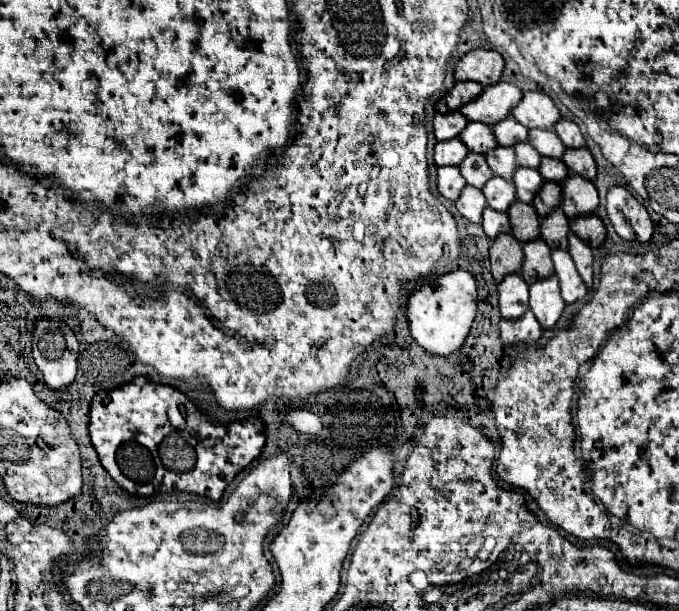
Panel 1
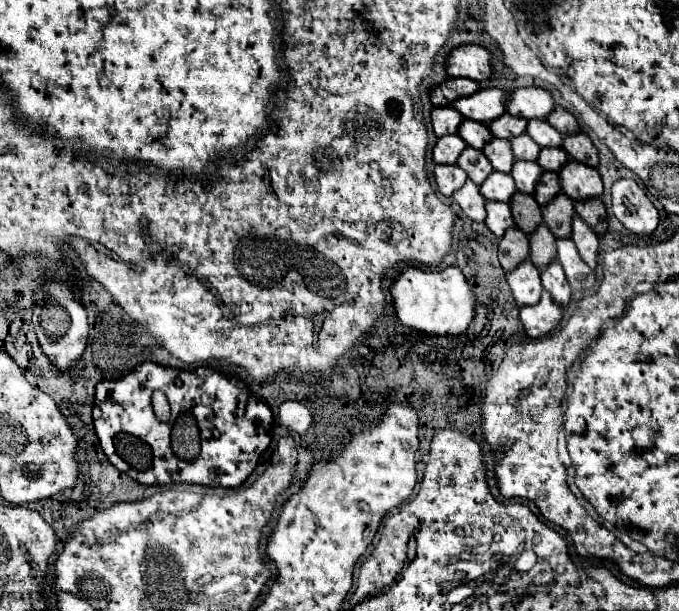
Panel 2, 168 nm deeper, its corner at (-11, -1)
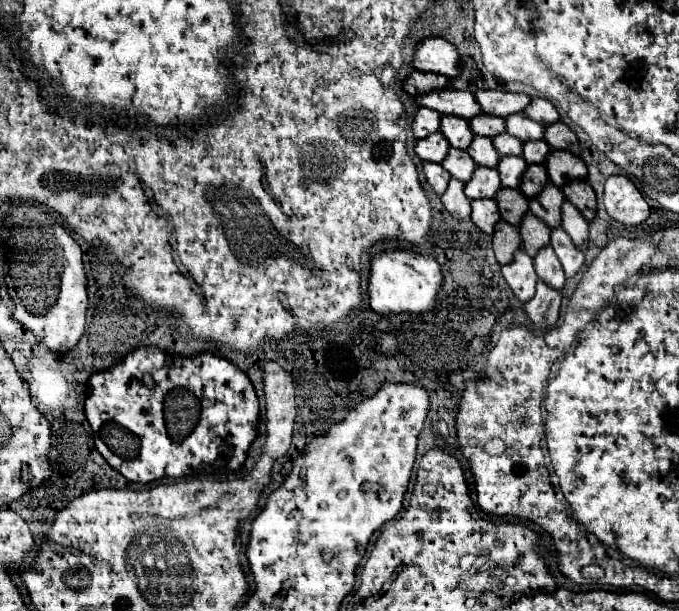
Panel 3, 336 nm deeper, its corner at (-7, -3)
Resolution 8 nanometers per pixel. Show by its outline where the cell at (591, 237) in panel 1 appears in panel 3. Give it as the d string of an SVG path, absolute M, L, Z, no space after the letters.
M573 180L573 184L565 184L561 190L563 190L565 198L573 206L577 206L579 212L587 220L593 220L595 218L595 210L597 210L595 192L593 192L593 188L591 188L591 184L587 180Z

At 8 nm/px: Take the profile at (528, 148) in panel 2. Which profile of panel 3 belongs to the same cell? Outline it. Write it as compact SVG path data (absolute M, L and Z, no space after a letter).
M501 132L499 136L495 136L493 146L501 156L509 156L509 154L521 156L521 152L523 152L523 142L519 142L515 136L511 136L507 132Z

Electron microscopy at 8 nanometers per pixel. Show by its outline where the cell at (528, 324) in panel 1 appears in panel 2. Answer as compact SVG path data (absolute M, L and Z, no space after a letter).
M543 292L539 304L523 306L519 312L521 324L529 338L541 338L549 334L563 318L563 308L557 306L547 292Z

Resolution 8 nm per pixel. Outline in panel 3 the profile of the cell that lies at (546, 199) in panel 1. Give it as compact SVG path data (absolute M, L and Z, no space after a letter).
M529 164L529 166L527 166L527 172L521 176L519 188L521 188L521 192L523 192L527 198L531 198L531 196L539 194L541 188L543 188L547 182L549 182L549 180L547 180L547 170L545 170L545 166L543 166L543 164Z

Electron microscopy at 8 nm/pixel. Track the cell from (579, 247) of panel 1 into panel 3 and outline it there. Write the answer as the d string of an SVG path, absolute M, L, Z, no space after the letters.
M565 200L561 206L561 226L569 232L571 240L577 244L577 248L581 248L581 250L587 248L587 236L589 236L587 220L569 200Z

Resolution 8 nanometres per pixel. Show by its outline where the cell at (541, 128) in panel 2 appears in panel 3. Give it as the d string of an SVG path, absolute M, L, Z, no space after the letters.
M511 114L505 118L505 132L519 138L521 142L527 140L541 140L543 138L543 126L539 126L535 120L519 114Z

